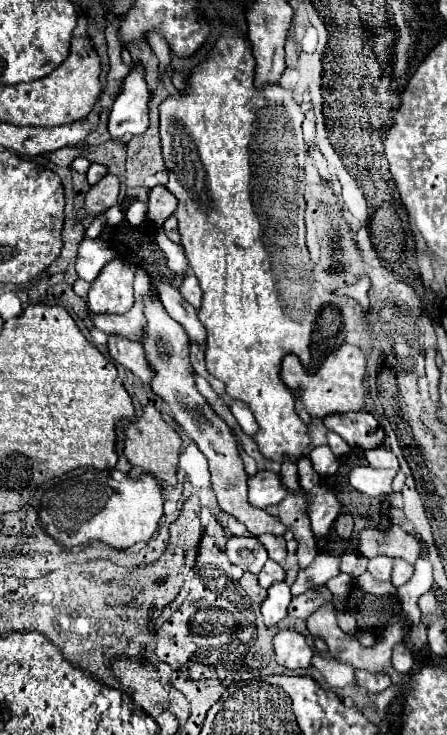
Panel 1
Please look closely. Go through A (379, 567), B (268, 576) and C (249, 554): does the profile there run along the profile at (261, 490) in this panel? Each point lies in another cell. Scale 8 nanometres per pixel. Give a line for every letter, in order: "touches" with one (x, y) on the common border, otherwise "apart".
A: apart
B: apart
C: apart

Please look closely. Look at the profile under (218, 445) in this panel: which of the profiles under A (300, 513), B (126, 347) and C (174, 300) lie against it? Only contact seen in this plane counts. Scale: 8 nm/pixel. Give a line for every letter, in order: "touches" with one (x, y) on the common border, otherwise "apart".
A: touches (282, 522)
B: touches (148, 363)
C: touches (170, 315)

